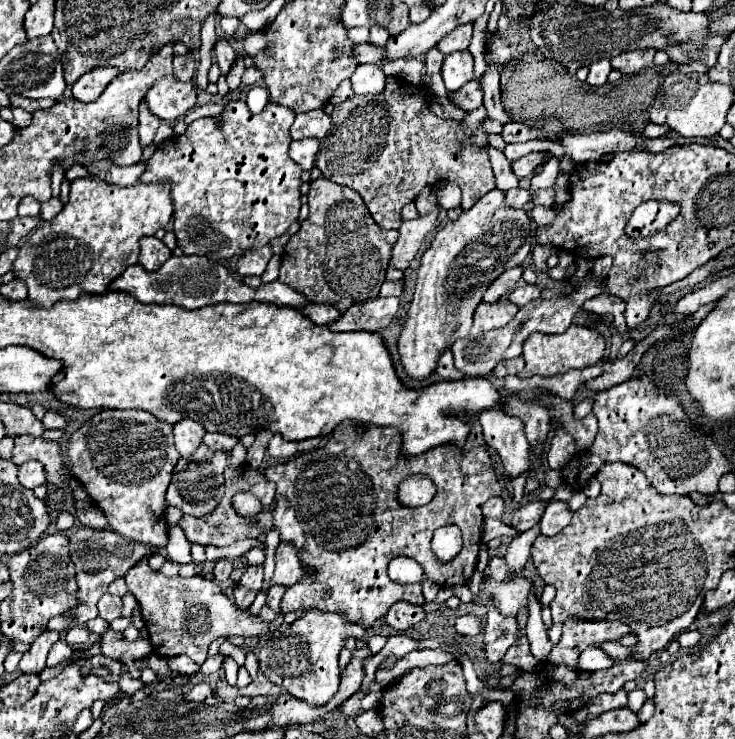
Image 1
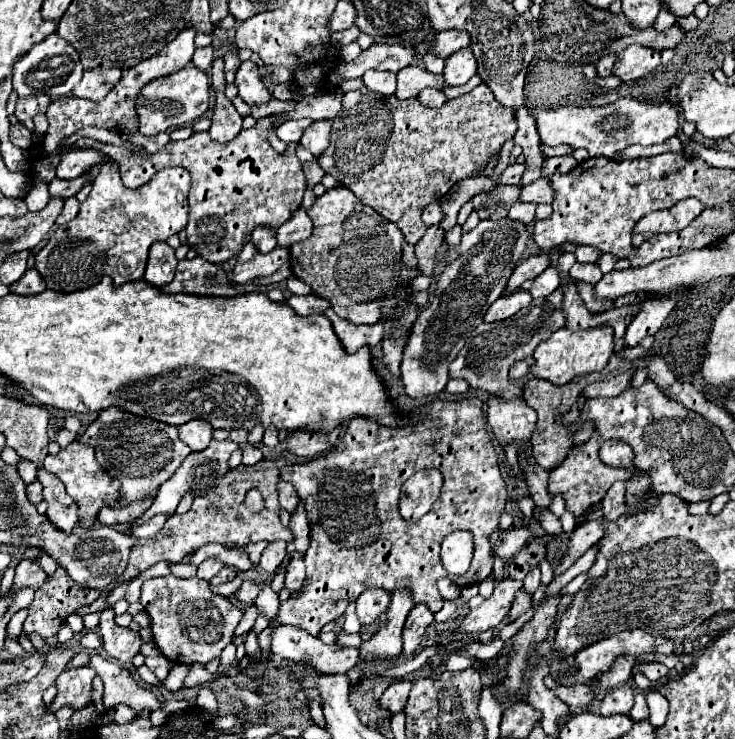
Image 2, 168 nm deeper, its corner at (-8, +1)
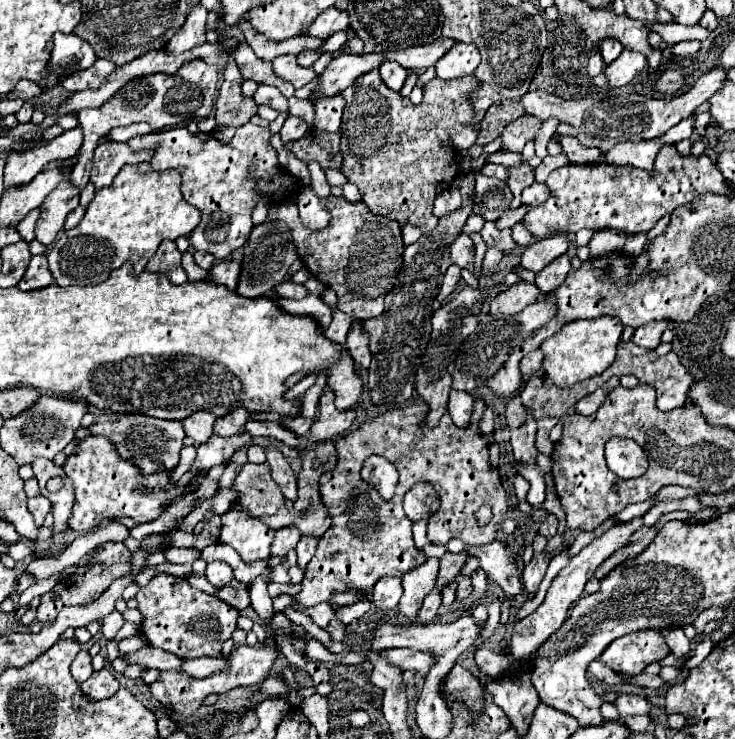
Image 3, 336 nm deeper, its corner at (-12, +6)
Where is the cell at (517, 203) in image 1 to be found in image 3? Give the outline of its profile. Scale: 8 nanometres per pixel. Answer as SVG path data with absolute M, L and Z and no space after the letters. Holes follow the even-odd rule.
M516 224L516 226L512 226L512 238L514 238L514 242L518 244L518 246L526 246L526 244L530 244L532 242L532 234L524 228L524 224Z

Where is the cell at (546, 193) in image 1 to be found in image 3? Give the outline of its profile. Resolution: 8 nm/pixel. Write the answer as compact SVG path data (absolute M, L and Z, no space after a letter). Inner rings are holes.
M534 182L532 186L524 188L524 192L522 192L522 204L524 206L538 206L538 204L542 204L542 202L548 200L548 194L550 192L548 192L546 184Z

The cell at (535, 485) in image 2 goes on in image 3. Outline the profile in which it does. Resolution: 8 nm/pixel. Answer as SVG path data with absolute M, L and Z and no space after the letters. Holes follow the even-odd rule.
M528 410L526 424L522 428L510 432L510 444L512 444L516 460L520 460L524 464L536 462L538 450L534 446L534 438L536 438L536 420L532 416L532 410Z

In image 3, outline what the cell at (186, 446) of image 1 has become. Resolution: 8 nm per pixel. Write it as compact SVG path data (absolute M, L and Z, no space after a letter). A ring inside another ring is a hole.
M200 410L200 412L192 414L192 416L188 416L182 424L184 424L186 436L190 436L196 444L202 444L202 442L206 442L210 438L214 420L216 420L216 416L208 414L206 410Z

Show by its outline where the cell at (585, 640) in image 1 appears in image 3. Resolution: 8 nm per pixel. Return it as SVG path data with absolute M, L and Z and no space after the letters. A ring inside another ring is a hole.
M640 630L616 638L600 656L600 660L618 674L636 676L648 664L658 662L670 654L668 644L664 642L662 632L658 630Z

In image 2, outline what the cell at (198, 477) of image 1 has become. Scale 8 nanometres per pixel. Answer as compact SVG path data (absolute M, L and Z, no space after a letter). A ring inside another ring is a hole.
M212 441L204 451L190 453L190 455L184 459L184 463L178 467L176 475L174 475L168 483L160 485L158 497L154 499L154 503L150 505L150 509L146 509L144 515L140 515L140 517L138 517L134 523L130 523L130 525L140 525L140 523L144 523L144 521L150 521L150 519L152 519L154 515L158 515L158 513L164 513L164 515L176 513L176 507L178 507L180 499L182 499L186 493L192 493L192 497L208 495L208 493L216 487L218 479L222 479L222 477L228 473L228 469L230 469L230 467L228 467L228 459L230 459L230 455L232 455L236 449L238 449L238 445L232 443L232 441Z

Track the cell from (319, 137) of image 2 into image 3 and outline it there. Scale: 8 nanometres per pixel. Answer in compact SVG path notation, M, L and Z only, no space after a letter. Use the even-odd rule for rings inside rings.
M340 94L330 98L320 98L316 102L314 126L326 132L338 132L342 120L342 108L344 108L344 98Z

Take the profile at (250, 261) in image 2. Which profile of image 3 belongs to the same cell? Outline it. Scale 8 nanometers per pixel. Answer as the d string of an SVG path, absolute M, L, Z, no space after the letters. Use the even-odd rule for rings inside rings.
M222 260L210 268L210 280L216 284L224 284L228 290L236 290L240 274L240 262Z

